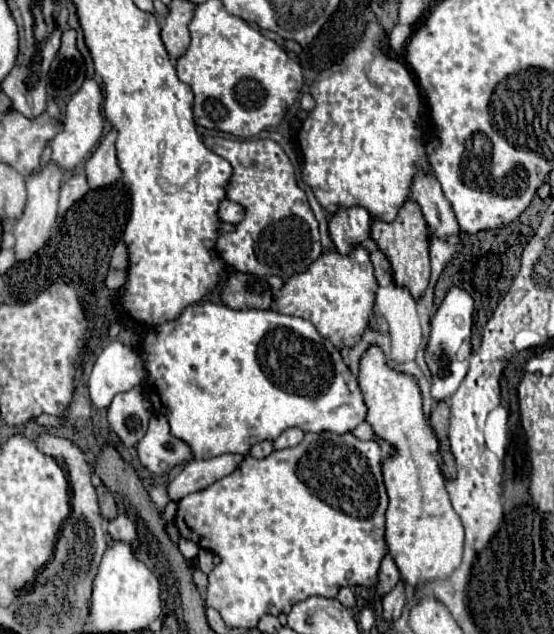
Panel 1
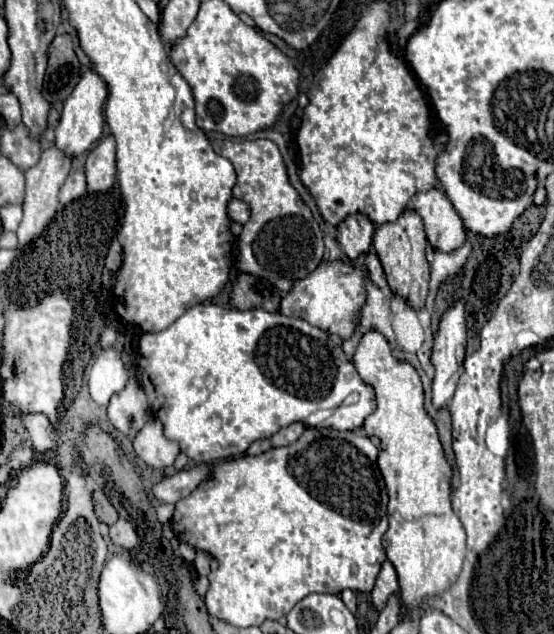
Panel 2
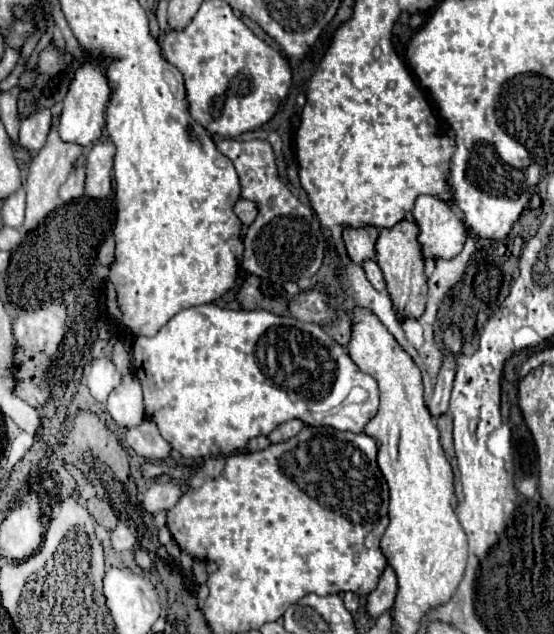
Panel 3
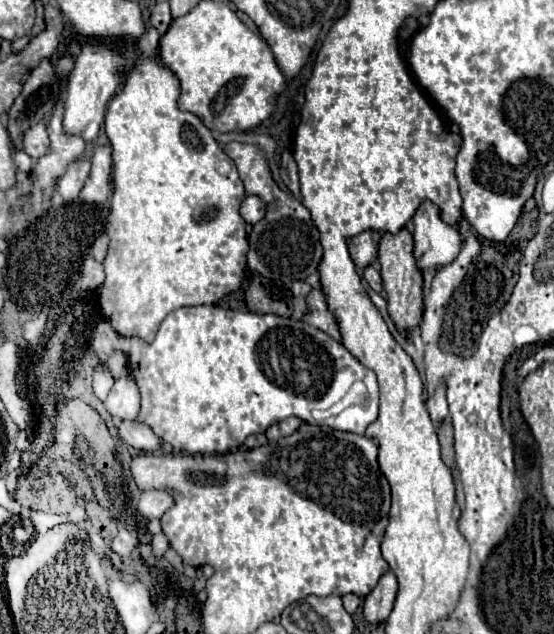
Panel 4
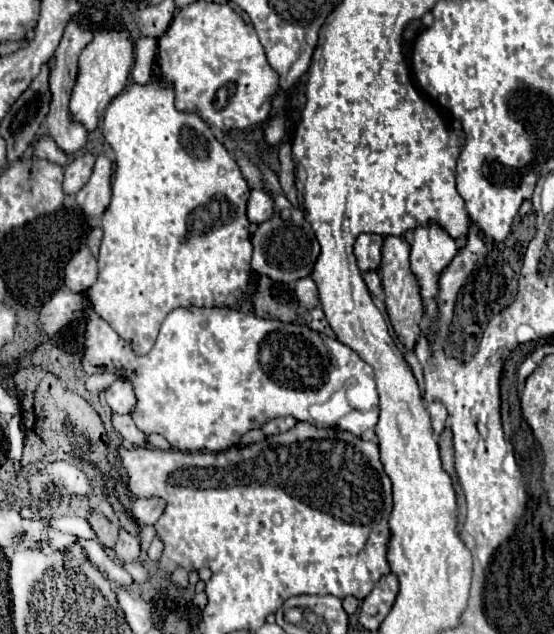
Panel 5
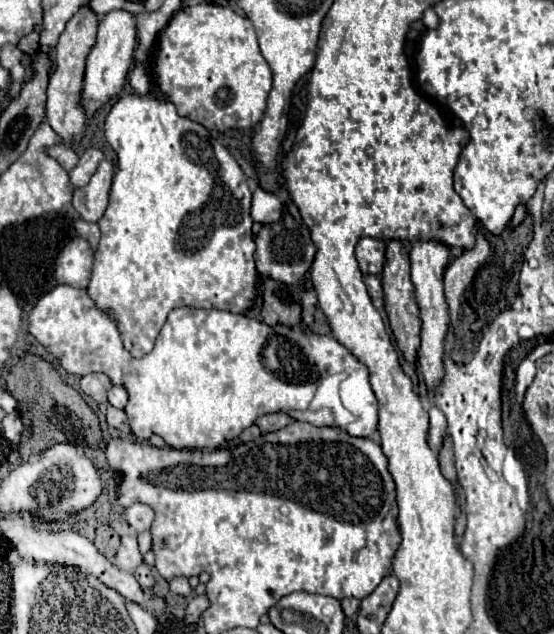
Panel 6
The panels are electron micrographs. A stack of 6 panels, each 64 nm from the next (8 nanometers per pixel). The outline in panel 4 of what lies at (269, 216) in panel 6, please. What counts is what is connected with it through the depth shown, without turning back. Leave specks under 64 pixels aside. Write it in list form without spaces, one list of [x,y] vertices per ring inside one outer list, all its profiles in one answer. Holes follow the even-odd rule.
[[[246,196],[244,202],[240,204],[240,216],[248,222],[248,224],[256,224],[258,220],[264,218],[266,206],[258,196]]]

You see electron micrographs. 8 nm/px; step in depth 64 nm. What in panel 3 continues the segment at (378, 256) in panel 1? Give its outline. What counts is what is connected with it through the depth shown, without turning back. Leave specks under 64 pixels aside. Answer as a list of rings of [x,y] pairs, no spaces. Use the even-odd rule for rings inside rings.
[[[364,260],[364,272],[366,272],[366,276],[368,276],[368,280],[370,280],[370,284],[376,288],[376,290],[386,290],[386,282],[384,282],[384,276],[382,276],[382,270],[380,270],[380,266],[376,264],[376,260]]]

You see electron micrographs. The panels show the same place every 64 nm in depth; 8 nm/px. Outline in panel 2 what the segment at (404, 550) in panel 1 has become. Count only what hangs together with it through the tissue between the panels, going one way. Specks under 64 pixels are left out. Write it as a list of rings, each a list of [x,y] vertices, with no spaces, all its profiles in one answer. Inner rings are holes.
[[[366,332],[362,342],[356,348],[354,354],[354,366],[360,374],[360,378],[374,388],[376,394],[376,410],[368,416],[364,422],[364,432],[370,438],[378,438],[384,448],[378,456],[378,466],[386,482],[388,490],[388,530],[384,534],[384,550],[388,560],[394,564],[398,572],[398,582],[400,582],[400,602],[406,606],[406,614],[420,606],[424,598],[440,594],[442,590],[450,588],[456,582],[458,572],[462,570],[464,554],[466,554],[466,534],[460,524],[460,518],[454,514],[450,506],[450,478],[452,478],[452,468],[444,458],[442,444],[438,440],[436,426],[432,418],[424,410],[424,392],[422,392],[422,382],[418,372],[406,364],[398,362],[392,352],[390,344],[380,332]]]

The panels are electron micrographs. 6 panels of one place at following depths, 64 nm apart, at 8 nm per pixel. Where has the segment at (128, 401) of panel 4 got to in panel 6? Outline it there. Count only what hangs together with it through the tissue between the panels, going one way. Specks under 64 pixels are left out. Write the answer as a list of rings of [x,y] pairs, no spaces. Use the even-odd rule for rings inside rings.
[[[112,386],[110,392],[108,392],[108,402],[114,406],[114,408],[120,408],[124,410],[126,404],[128,404],[128,392],[124,386]]]

